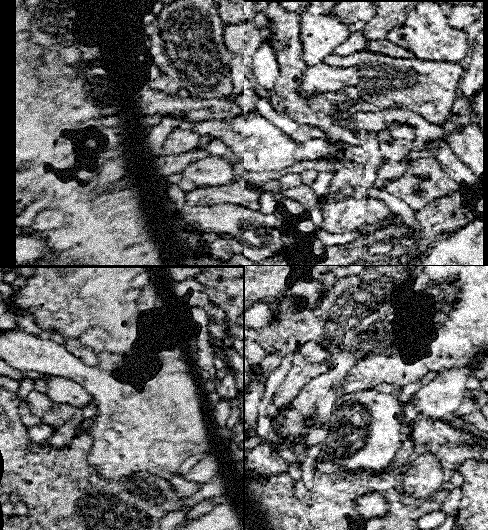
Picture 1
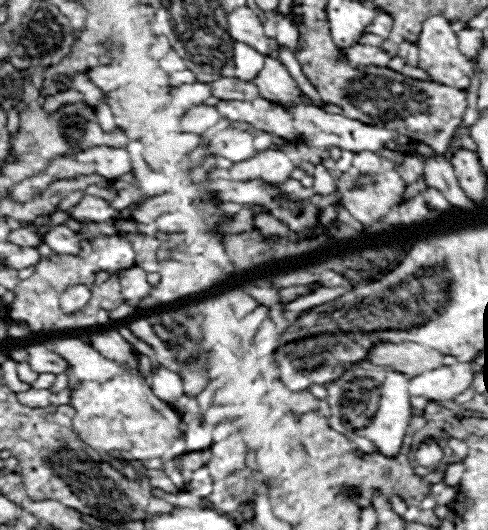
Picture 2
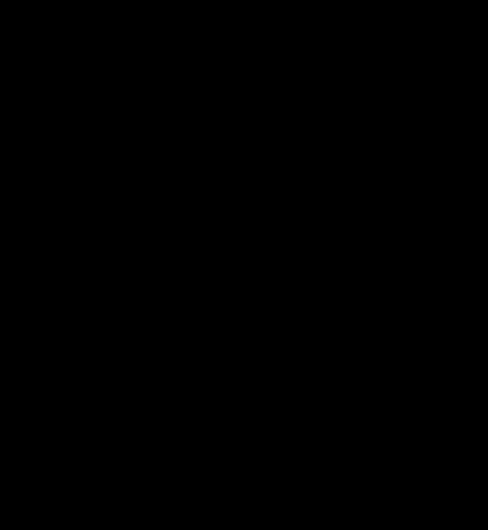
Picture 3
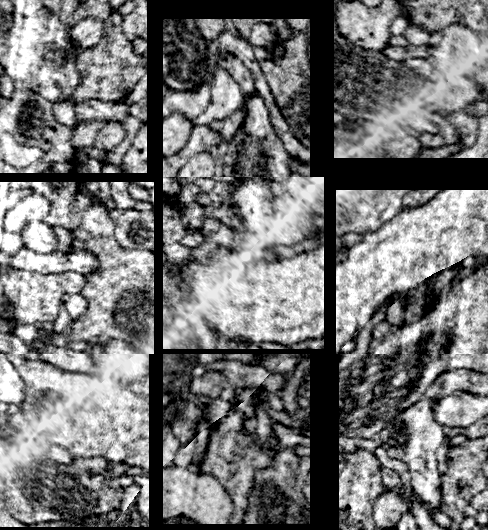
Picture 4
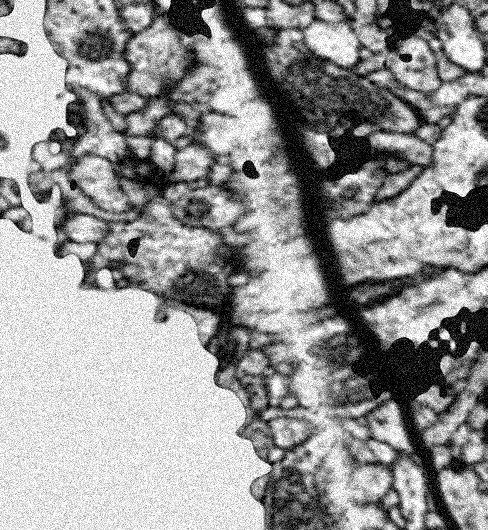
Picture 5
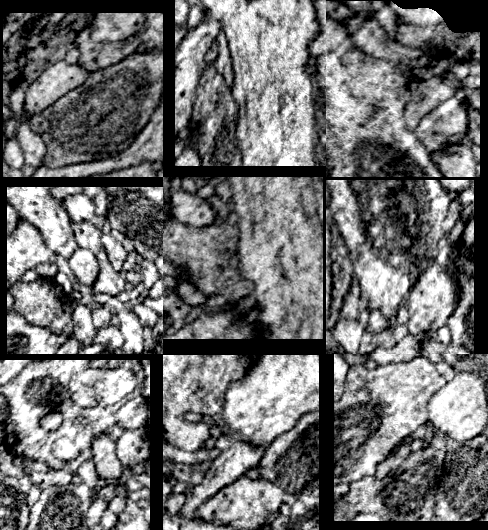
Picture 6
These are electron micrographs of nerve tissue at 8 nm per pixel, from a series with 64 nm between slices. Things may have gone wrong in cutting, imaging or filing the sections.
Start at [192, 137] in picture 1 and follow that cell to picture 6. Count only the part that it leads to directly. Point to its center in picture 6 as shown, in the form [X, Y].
[84, 265]

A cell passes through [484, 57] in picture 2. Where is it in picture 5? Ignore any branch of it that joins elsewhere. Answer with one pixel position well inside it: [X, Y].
[454, 27]

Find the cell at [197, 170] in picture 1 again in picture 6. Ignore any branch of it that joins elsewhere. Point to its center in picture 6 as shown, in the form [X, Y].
[113, 247]

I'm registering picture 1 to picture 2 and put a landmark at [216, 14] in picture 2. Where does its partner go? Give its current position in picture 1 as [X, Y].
[214, 33]

